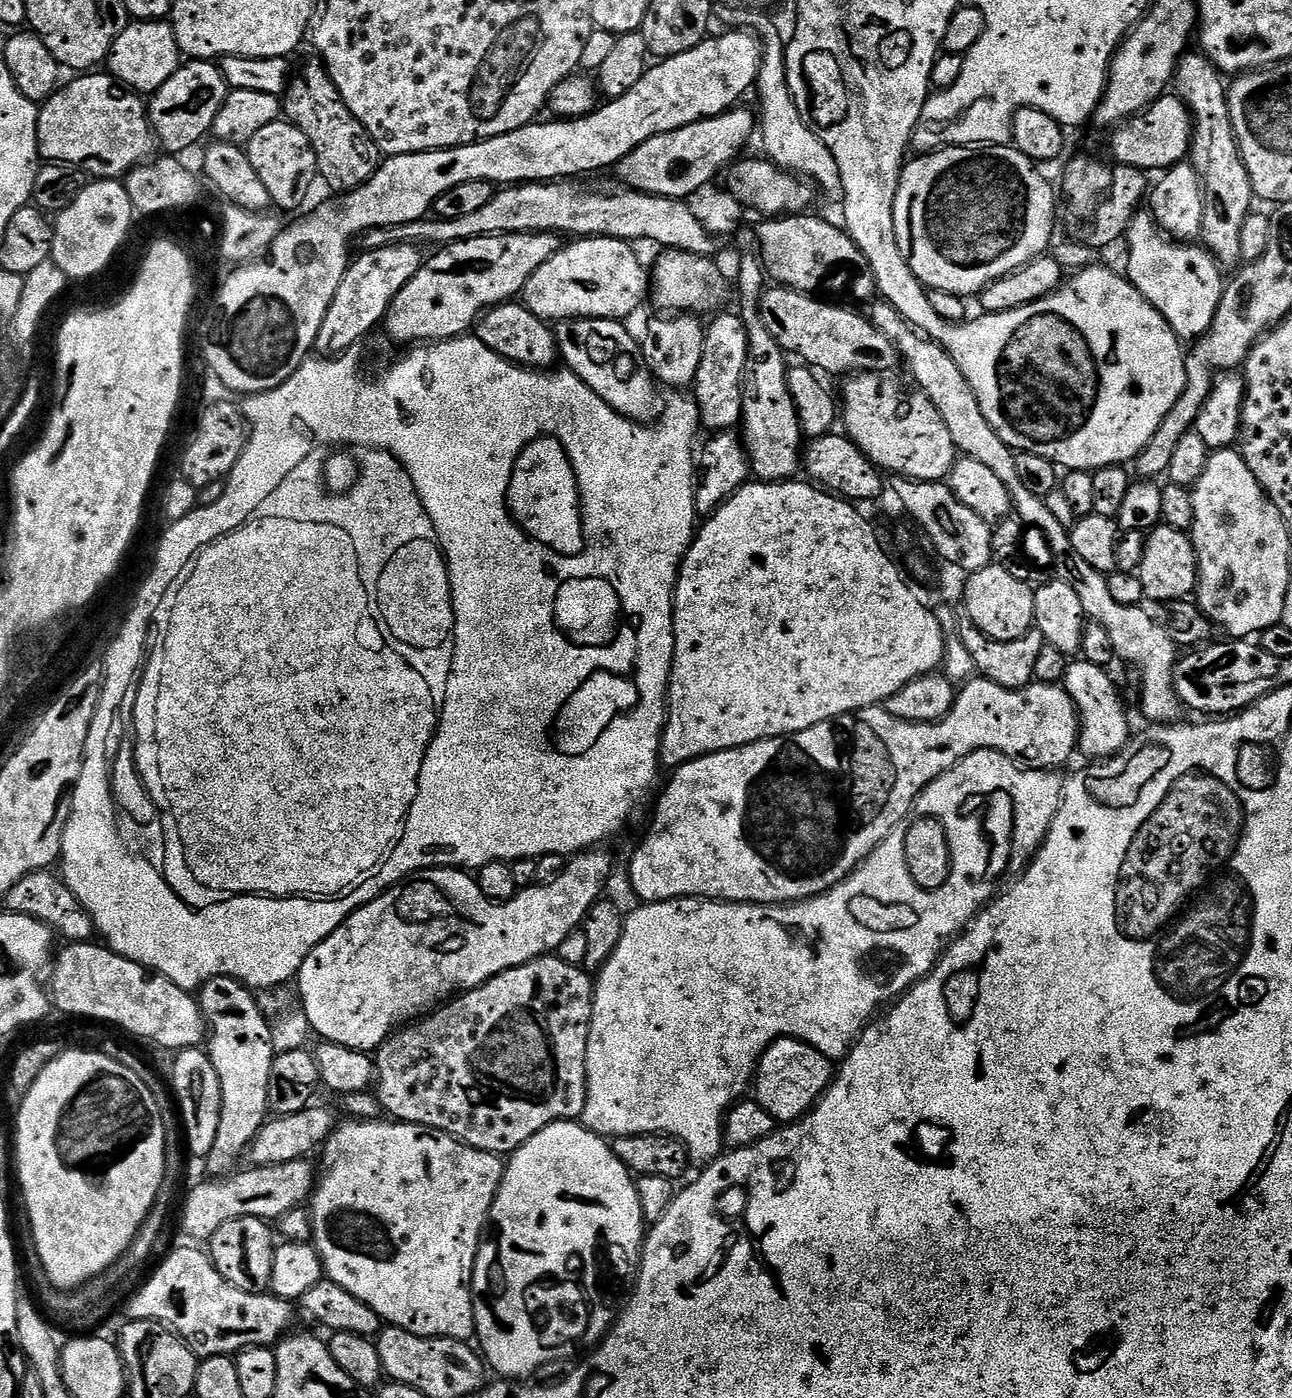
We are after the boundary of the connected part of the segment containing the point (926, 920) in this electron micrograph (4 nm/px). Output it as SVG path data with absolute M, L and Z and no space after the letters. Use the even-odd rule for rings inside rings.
M978 750L966 759L959 760L949 772L939 776L933 784L929 784L924 789L924 793L914 805L915 815L921 816L932 812L932 816L944 816L944 820L948 820L948 828L952 828L952 844L956 844L956 876L952 876L952 884L948 884L948 888L944 888L940 896L924 896L924 892L918 890L914 878L910 878L910 870L906 870L904 852L900 852L902 831L897 830L890 833L843 884L837 885L829 892L824 892L821 896L801 900L799 904L763 906L685 898L664 900L661 904L641 903L637 912L627 913L624 916L622 938L594 980L592 1022L589 1025L586 1050L588 1093L582 1117L584 1127L595 1132L597 1136L605 1138L671 1136L673 1140L679 1140L688 1149L688 1155L693 1161L715 1160L726 1148L724 1118L728 1115L729 1108L747 1093L744 1091L747 1088L749 1091L764 1052L775 1040L785 1038L800 1040L803 1044L814 1046L833 1062L843 1061L852 1045L859 1040L861 1033L873 1023L877 1015L875 1012L880 1007L883 1009L891 1005L925 976L932 975L936 965L940 963L941 956L947 953L950 942L955 941L981 911L996 899L1001 891L1000 876L1006 875L1007 872L1012 878L1024 875L1024 869L1032 863L1048 836L1048 831L1056 821L1056 811L1060 808L1060 799L1064 797L1066 783L1065 777L1060 775L1061 773L1056 770L1025 770L1017 766L1011 756L1004 756L994 750Z

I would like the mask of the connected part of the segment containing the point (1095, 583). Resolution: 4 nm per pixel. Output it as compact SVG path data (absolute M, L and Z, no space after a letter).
M1068 554L1064 560L1064 568L1068 571L1068 584L1074 586L1074 591L1082 601L1085 617L1093 624L1101 624L1110 636L1115 655L1140 671L1140 704L1144 707L1145 718L1153 720L1153 725L1156 726L1171 725L1174 720L1172 715L1178 709L1176 690L1172 687L1172 673L1178 663L1178 644L1172 632L1163 623L1160 625L1150 613L1144 612L1143 607L1130 608L1114 602L1108 576L1094 570L1094 566L1087 565L1083 558Z

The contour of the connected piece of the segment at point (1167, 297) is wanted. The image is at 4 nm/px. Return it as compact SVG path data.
M1141 210L1136 213L1132 223L1127 225L1128 236L1128 272L1126 278L1166 318L1166 322L1176 331L1177 336L1184 342L1195 342L1207 335L1215 322L1216 312L1224 298L1226 279L1222 273L1222 265L1216 261L1216 257L1203 246L1197 246L1192 242L1181 242L1172 239L1156 224L1156 217L1151 211Z

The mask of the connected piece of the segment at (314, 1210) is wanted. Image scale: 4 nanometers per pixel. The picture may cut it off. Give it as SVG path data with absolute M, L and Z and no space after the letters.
M383 1119L344 1123L335 1129L334 1134L328 1137L328 1143L323 1145L324 1164L328 1169L325 1170L324 1176L322 1172L319 1177L318 1187L310 1200L312 1239L327 1279L342 1286L342 1290L354 1294L358 1302L370 1306L370 1310L377 1312L381 1321L387 1322L391 1327L401 1328L415 1336L471 1341L476 1331L476 1319L472 1309L474 1295L472 1271L476 1268L476 1255L480 1252L480 1235L484 1232L484 1223L486 1225L489 1223L492 1203L504 1177L505 1161L495 1152L483 1152L477 1148L471 1148L470 1145L460 1143L442 1130L434 1130L421 1124L399 1122L384 1124Z

